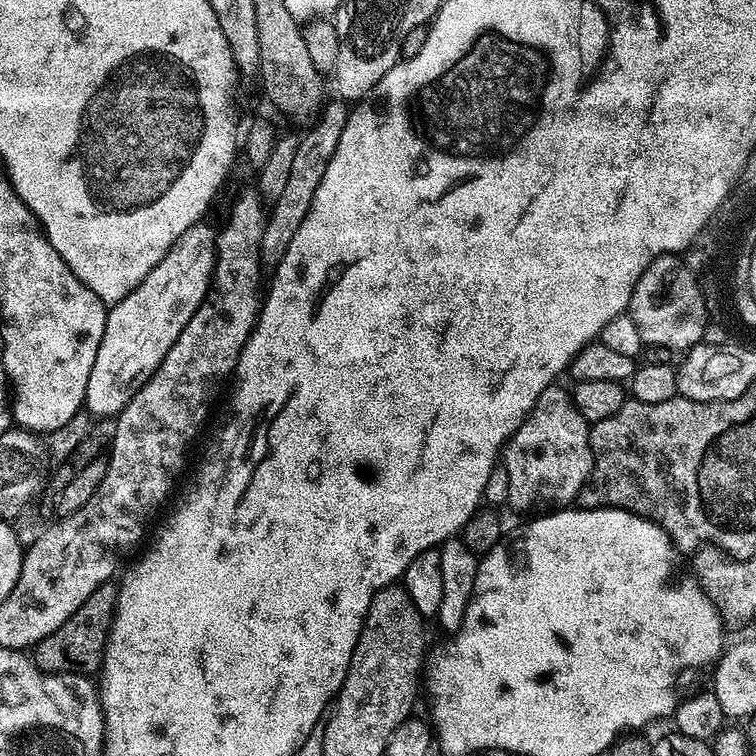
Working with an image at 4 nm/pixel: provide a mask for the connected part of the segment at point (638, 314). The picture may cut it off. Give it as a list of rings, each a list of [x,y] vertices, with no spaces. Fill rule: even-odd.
[[[679,255],[660,256],[638,278],[638,286],[634,286],[634,294],[628,303],[628,312],[632,317],[634,326],[638,326],[638,334],[642,334],[645,345],[658,350],[661,343],[684,344],[687,349],[705,339],[703,329],[703,308],[701,308],[700,296],[697,296],[695,285],[692,282],[691,271],[685,261]]]

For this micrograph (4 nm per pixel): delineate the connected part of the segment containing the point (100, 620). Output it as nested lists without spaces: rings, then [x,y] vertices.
[[[112,582],[98,586],[98,590],[94,590],[94,594],[90,594],[90,598],[86,598],[86,602],[54,630],[54,634],[46,634],[46,638],[35,644],[34,659],[42,671],[89,678],[99,673],[116,613],[116,590],[117,585]]]

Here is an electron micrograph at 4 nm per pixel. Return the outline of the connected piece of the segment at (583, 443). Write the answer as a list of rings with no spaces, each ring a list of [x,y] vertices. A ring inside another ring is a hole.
[[[553,386],[542,390],[538,402],[532,407],[532,413],[518,426],[504,446],[502,465],[509,479],[509,498],[507,507],[516,512],[532,512],[528,514],[544,514],[549,510],[564,510],[568,504],[580,495],[580,487],[588,481],[592,472],[592,448],[588,444],[588,421],[578,414],[578,406],[574,406],[572,393],[567,387]]]

